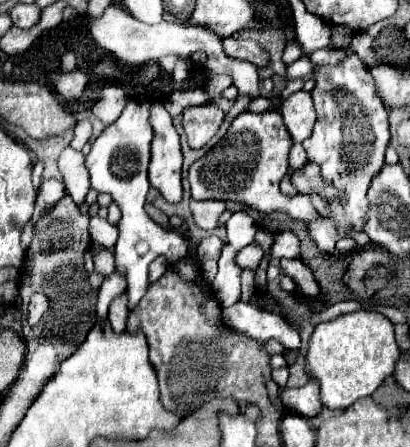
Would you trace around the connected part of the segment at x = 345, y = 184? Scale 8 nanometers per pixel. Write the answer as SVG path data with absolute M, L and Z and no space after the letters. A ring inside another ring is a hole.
M356 52L346 54L346 58L340 60L338 64L334 64L334 66L314 66L314 78L312 80L316 82L316 86L310 94L312 94L312 100L314 100L318 120L316 120L312 136L306 138L302 142L302 146L304 146L310 162L320 168L320 174L324 178L324 182L334 184L336 190L342 190L346 194L346 200L338 200L338 198L330 200L326 204L328 214L326 216L318 214L318 218L314 218L310 222L304 222L304 228L308 230L310 238L316 242L316 246L322 252L334 252L334 246L342 236L350 236L350 232L362 232L362 228L366 224L366 216L368 216L368 196L366 196L366 192L370 188L372 178L380 174L380 170L384 166L384 152L390 144L388 112L386 112L384 104L380 102L380 98L376 96L376 86L374 86L374 80L370 76L368 66L364 66L358 60Z

